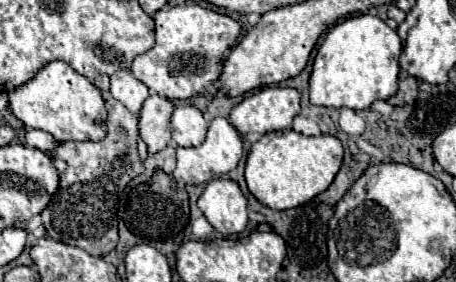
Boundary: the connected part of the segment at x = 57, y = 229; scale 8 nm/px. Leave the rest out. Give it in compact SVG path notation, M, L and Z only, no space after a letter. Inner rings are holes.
M113 97L105 99L107 107L107 137L103 141L63 141L57 143L49 155L67 163L65 173L59 175L59 189L53 201L43 209L43 225L47 235L65 245L85 249L89 255L107 255L117 245L115 205L125 185L143 173L143 163L137 157L139 117L129 113L125 105ZM75 185L75 187L71 187Z

